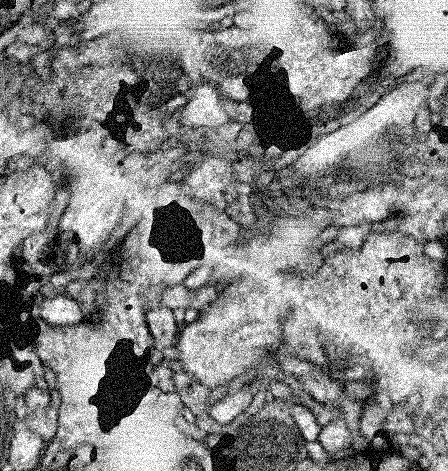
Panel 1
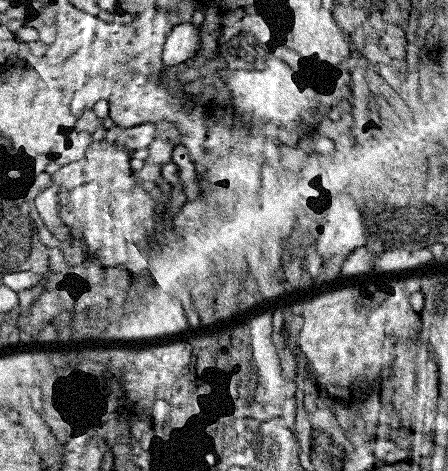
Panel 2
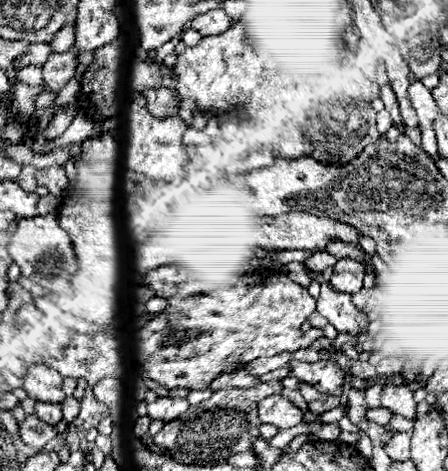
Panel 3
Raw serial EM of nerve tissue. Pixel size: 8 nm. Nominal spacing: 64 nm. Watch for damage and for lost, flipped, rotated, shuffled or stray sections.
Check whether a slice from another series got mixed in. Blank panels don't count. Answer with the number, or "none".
none

